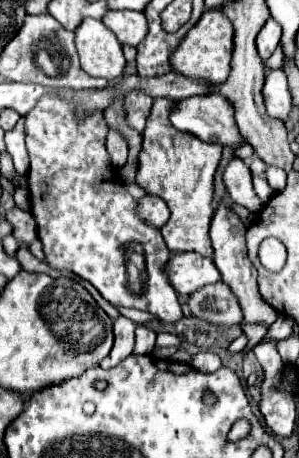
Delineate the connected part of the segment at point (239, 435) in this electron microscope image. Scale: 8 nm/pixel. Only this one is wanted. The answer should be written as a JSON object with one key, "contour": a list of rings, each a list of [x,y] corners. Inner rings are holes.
{"contour":[[[241,419],[232,426],[232,429],[229,431],[227,435],[227,438],[231,442],[238,441],[246,437],[250,432],[250,429],[251,426],[248,423],[248,421]]]}

